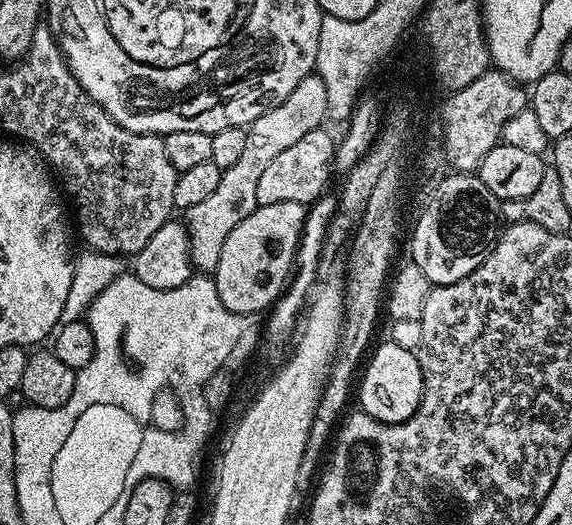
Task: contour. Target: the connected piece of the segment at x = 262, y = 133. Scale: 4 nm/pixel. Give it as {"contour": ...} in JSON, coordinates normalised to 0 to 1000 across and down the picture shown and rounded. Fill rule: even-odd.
{"contour":[[[542,139],[535,143],[521,168],[514,168],[514,175],[507,175],[507,183],[500,183],[500,190],[493,190],[493,198],[486,198],[479,206],[472,206],[472,213],[458,213],[458,221],[451,221],[451,229],[444,229],[430,244],[430,276],[420,295],[420,303],[402,320],[395,320],[390,328],[388,343],[381,343],[381,360],[378,360],[365,377],[353,381],[353,389],[339,389],[339,396],[325,402],[325,429],[329,434],[329,470],[332,472],[332,488],[336,490],[336,505],[350,518],[376,518],[381,510],[381,493],[388,490],[388,465],[395,465],[395,450],[402,450],[402,442],[409,442],[409,434],[416,434],[416,427],[423,419],[430,419],[430,411],[437,411],[437,404],[448,400],[448,375],[451,373],[451,341],[458,337],[458,326],[465,322],[479,303],[500,282],[507,282],[519,267],[528,267],[528,259],[535,259],[535,251],[549,251],[561,246],[568,238],[573,221],[570,206],[570,168],[563,160],[563,152],[554,141]]]}

